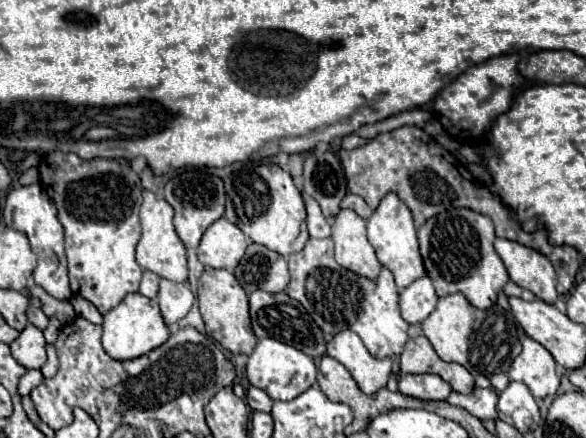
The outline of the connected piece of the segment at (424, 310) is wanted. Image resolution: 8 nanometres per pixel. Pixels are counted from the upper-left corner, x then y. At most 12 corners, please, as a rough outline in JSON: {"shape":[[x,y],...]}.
{"shape":[[428,275],[400,291],[400,313],[412,327],[436,309]]}

